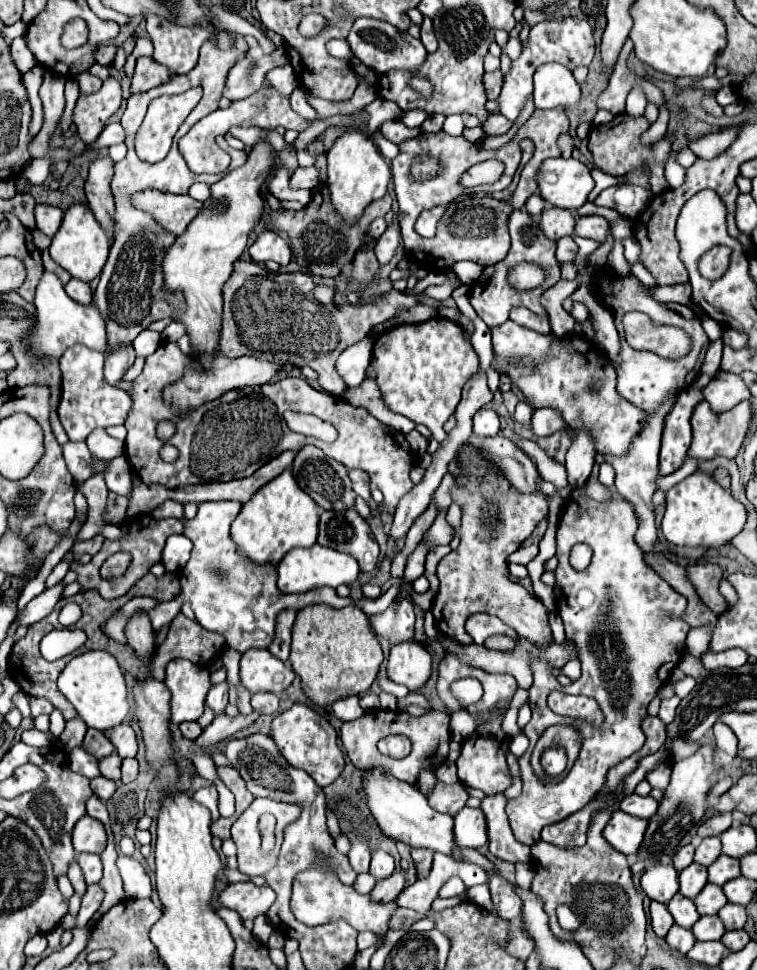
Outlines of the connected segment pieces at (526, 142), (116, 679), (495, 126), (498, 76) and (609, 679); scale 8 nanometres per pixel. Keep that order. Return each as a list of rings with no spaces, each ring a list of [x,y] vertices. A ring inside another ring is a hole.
[[[523,139],[520,142],[520,148],[522,150],[522,157],[517,169],[517,172],[521,172],[526,163],[530,160],[534,152],[534,144],[530,139]]]
[[[90,650],[74,656],[58,676],[58,690],[72,702],[88,728],[108,730],[124,722],[130,712],[128,688],[116,658],[104,650]]]
[[[492,114],[492,116],[486,120],[486,128],[484,128],[484,132],[486,132],[486,134],[504,134],[506,130],[512,128],[512,124],[516,124],[516,122],[506,120],[502,114],[500,114],[500,116]],[[498,120],[504,120],[504,124],[500,124]]]
[[[494,70],[494,72],[484,72],[482,76],[482,84],[486,90],[488,100],[496,100],[502,88],[502,70]]]
[[[580,496],[576,502],[564,502],[556,534],[556,558],[560,560],[556,568],[556,606],[564,620],[566,636],[576,644],[582,676],[570,686],[562,686],[552,674],[550,662],[532,658],[534,681],[528,690],[532,720],[524,728],[530,746],[518,758],[524,786],[522,794],[506,804],[510,828],[522,844],[536,844],[544,826],[582,810],[602,788],[608,768],[642,748],[644,734],[640,730],[640,720],[646,716],[646,706],[656,696],[658,688],[668,682],[670,672],[678,666],[678,660],[684,654],[684,640],[690,626],[682,620],[682,614],[688,602],[646,566],[644,556],[634,542],[636,528],[638,522],[634,520],[634,510],[630,510],[628,502],[616,498],[596,502],[588,496]],[[578,542],[588,544],[594,552],[592,564],[582,572],[568,564],[570,548]],[[556,689],[594,698],[604,712],[604,724],[593,728],[583,720],[554,714],[547,704],[547,697]],[[558,724],[572,726],[584,736],[582,752],[560,784],[540,784],[530,768],[530,754],[540,734],[548,726]]]

